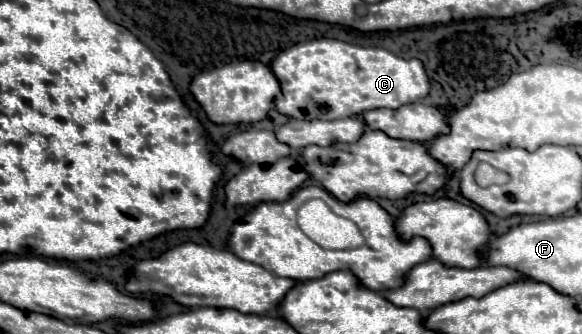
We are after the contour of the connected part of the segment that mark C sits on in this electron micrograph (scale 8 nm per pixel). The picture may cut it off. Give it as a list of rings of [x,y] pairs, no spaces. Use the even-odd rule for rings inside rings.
[[[328,38],[294,44],[292,48],[280,52],[272,60],[270,70],[274,72],[282,88],[282,98],[278,100],[276,110],[296,120],[316,120],[316,118],[338,120],[338,118],[360,116],[362,112],[372,110],[372,108],[400,108],[404,104],[412,104],[426,98],[430,92],[430,82],[420,60],[416,58],[404,60],[384,48],[374,48],[374,46],[362,48],[362,46],[342,42],[342,40],[328,40]]]

